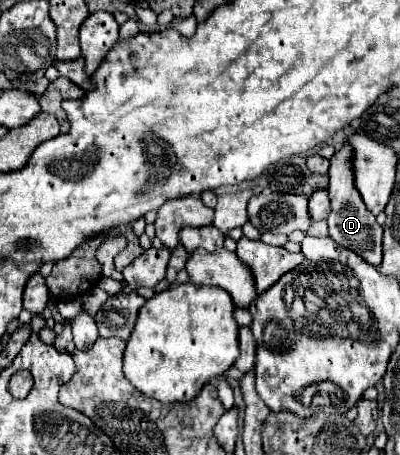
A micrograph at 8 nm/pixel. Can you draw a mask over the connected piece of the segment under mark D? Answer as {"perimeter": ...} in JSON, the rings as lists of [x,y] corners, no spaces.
{"perimeter":[[[345,143],[335,155],[331,157],[329,167],[329,199],[331,199],[331,215],[329,215],[329,237],[345,249],[355,251],[371,265],[381,263],[381,237],[383,227],[375,221],[375,215],[367,211],[357,187],[355,187],[355,173],[353,173],[353,147]]]}

